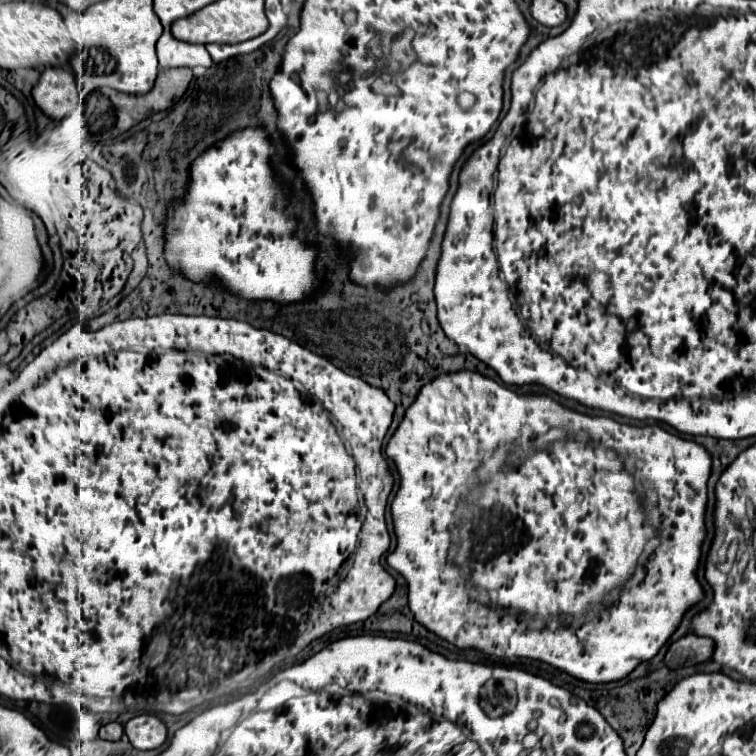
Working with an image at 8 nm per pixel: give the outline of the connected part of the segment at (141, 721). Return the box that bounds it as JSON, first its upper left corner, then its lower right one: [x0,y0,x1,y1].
[124,714,166,750]

